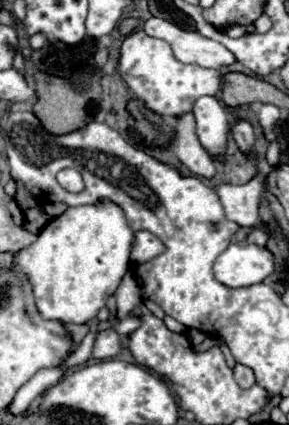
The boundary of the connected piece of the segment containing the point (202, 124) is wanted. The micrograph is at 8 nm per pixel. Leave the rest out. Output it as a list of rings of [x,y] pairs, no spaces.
[[[200,97],[194,103],[196,135],[202,147],[216,157],[224,157],[228,139],[228,119],[216,97]]]

